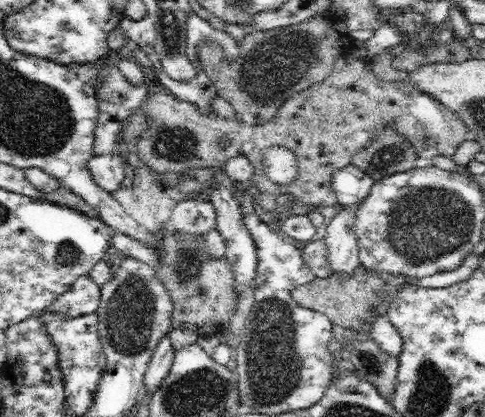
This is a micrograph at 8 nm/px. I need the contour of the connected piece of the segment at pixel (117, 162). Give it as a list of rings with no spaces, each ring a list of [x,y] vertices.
[[[104,154],[104,156],[93,155],[88,160],[88,169],[92,173],[94,182],[98,183],[108,192],[116,192],[124,180],[123,157],[119,154]]]

